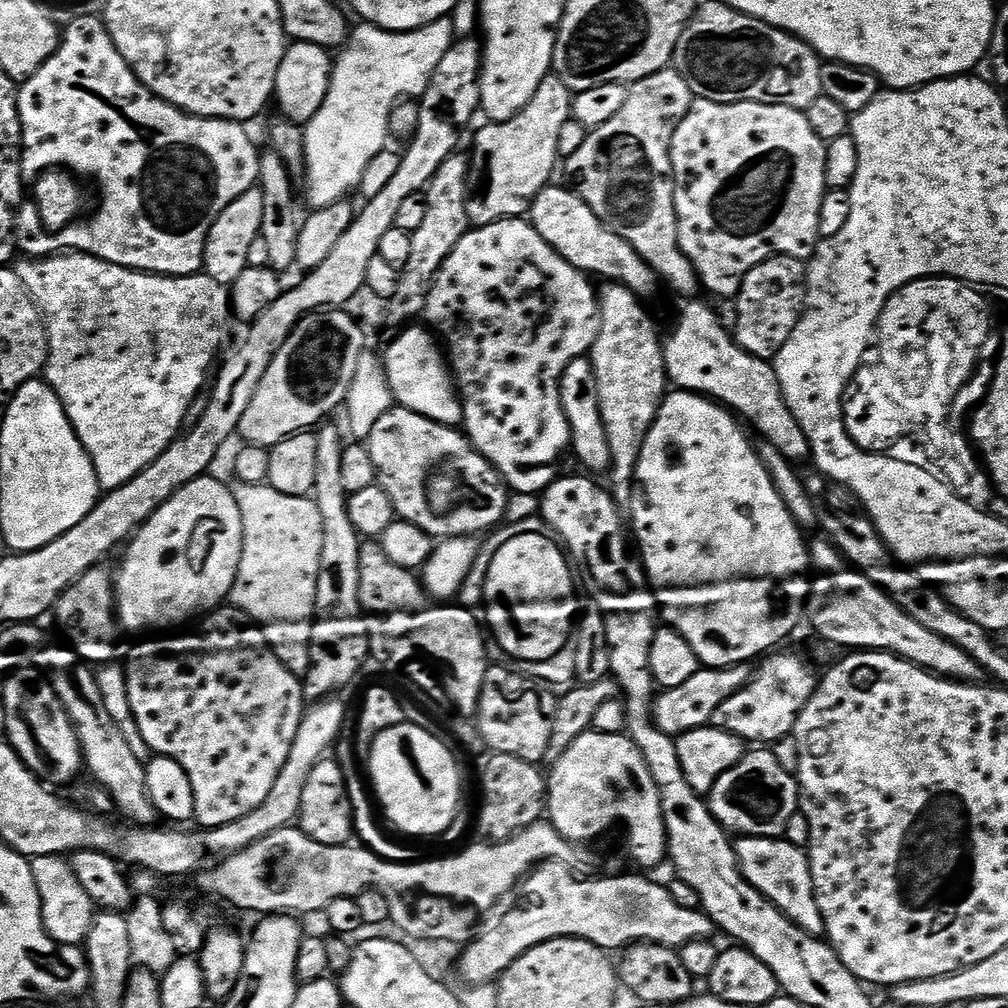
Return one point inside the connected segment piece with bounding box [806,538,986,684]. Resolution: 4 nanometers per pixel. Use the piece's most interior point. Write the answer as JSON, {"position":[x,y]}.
{"position":[844,607]}

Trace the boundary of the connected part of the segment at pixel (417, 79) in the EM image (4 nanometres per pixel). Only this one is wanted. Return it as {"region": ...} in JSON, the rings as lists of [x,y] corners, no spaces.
{"region":[[[451,19],[435,20],[433,24],[427,24],[421,28],[415,28],[409,32],[387,32],[386,29],[380,28],[377,24],[360,22],[351,29],[348,37],[348,43],[343,48],[339,49],[338,55],[335,57],[332,66],[332,77],[330,78],[330,86],[326,90],[326,102],[322,102],[322,106],[318,110],[318,114],[314,114],[314,118],[310,118],[308,124],[303,125],[304,144],[305,144],[305,172],[302,179],[304,185],[304,196],[308,199],[308,208],[315,210],[325,208],[334,202],[345,199],[349,194],[355,193],[359,189],[362,182],[362,170],[366,170],[366,166],[370,166],[370,162],[374,159],[374,154],[385,151],[384,144],[390,140],[388,123],[390,122],[391,112],[396,108],[396,105],[403,101],[415,101],[423,96],[424,92],[430,86],[430,78],[434,74],[434,70],[438,70],[439,64],[442,62],[442,57],[445,56],[446,50],[450,50],[450,46],[457,39],[458,33],[452,27]]]}

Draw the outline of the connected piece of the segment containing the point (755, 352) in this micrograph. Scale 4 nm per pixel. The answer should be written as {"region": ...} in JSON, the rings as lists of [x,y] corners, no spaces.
{"region":[[[771,256],[751,268],[740,282],[736,303],[736,345],[760,360],[771,361],[790,338],[804,307],[805,261],[789,256]]]}

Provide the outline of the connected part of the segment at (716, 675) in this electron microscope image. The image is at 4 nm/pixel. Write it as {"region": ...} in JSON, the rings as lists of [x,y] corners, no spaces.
{"region":[[[735,664],[732,668],[701,667],[700,671],[694,674],[694,678],[682,682],[682,686],[665,688],[657,695],[656,699],[652,701],[652,723],[655,724],[657,730],[673,738],[681,736],[683,732],[705,727],[711,721],[714,710],[718,710],[718,706],[722,706],[722,702],[726,702],[726,698],[738,694],[738,690],[746,687],[752,674],[753,669],[748,664]]]}

